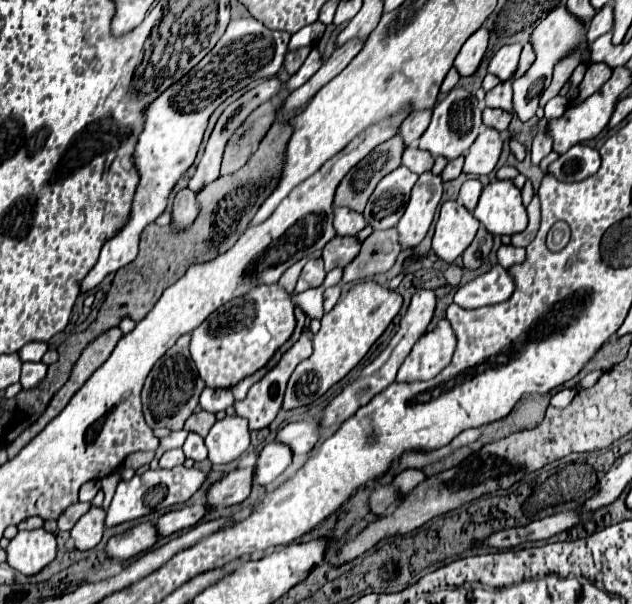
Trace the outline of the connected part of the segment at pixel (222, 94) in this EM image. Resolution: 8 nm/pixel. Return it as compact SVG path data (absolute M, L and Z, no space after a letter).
M253 17L233 19L225 35L199 61L199 65L193 67L181 81L171 85L165 93L161 93L161 97L157 97L147 107L147 123L135 147L135 165L139 169L141 181L133 199L131 219L125 225L125 229L121 229L121 233L117 233L103 245L99 261L81 281L81 293L97 287L109 273L115 273L117 269L129 265L137 257L141 231L145 229L145 225L153 223L165 211L173 187L177 185L181 175L193 165L211 113L229 95L247 87L251 81L275 77L283 65L287 43L289 33L285 31L271 31Z

